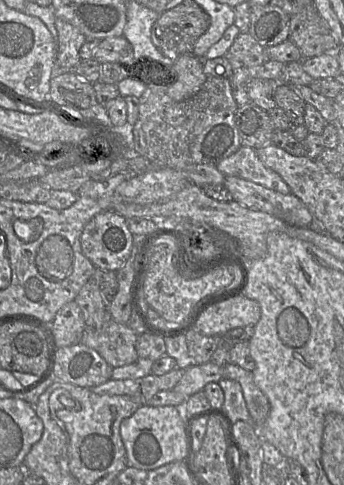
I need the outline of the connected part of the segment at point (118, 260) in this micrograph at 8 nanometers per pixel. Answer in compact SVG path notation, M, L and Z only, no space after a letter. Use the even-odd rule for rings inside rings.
M113 210L96 214L81 234L82 253L96 268L118 271L134 245L127 219Z

